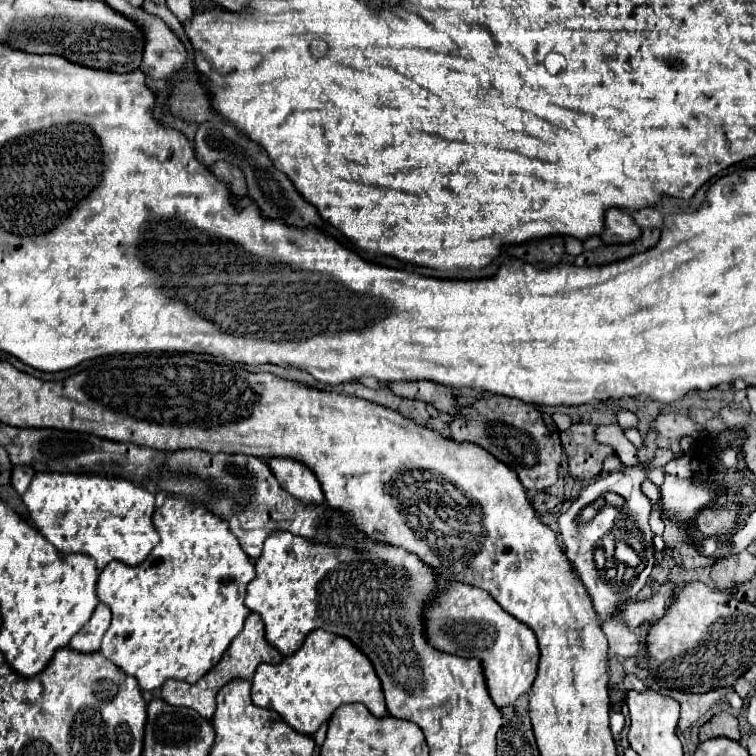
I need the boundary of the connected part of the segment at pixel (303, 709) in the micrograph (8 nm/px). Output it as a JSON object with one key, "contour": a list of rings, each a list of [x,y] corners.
{"contour":[[[314,630],[306,636],[304,644],[300,646],[300,650],[288,658],[284,658],[280,664],[260,664],[256,668],[256,674],[252,678],[252,704],[258,708],[268,708],[274,710],[282,716],[282,720],[294,728],[300,734],[312,736],[322,722],[326,722],[332,712],[342,706],[342,704],[352,704],[352,702],[360,702],[364,704],[372,716],[382,718],[386,716],[386,702],[382,696],[382,686],[380,680],[370,664],[370,660],[358,652],[358,648],[354,648],[354,644],[350,644],[350,640],[342,638],[342,636],[334,636],[334,634],[326,634],[324,630]]]}

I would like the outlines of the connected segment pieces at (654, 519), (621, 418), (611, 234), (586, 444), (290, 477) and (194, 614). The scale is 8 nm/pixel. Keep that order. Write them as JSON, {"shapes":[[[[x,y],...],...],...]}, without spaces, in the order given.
{"shapes":[[[[655,507],[652,508],[650,519],[649,519],[649,524],[650,524],[651,530],[654,533],[654,535],[661,536],[663,534],[665,525],[661,518],[660,509],[655,508]]],[[[620,410],[618,412],[618,424],[620,424],[622,430],[626,430],[626,428],[638,428],[638,416],[632,414],[632,412],[628,412],[628,410]]],[[[612,208],[606,212],[606,230],[602,240],[606,244],[632,244],[642,236],[642,230],[634,222],[628,210]]],[[[572,424],[560,434],[566,452],[568,474],[574,480],[590,480],[602,472],[602,462],[614,454],[614,448],[596,440],[596,426]]],[[[270,458],[268,468],[274,472],[278,484],[304,504],[324,504],[324,494],[314,472],[292,458]]],[[[166,498],[166,502],[154,510],[152,514],[152,524],[156,528],[156,532],[160,534],[160,542],[158,546],[150,552],[150,556],[138,564],[138,566],[126,566],[122,562],[110,562],[98,576],[98,584],[96,584],[96,596],[102,604],[106,604],[110,610],[112,610],[112,624],[108,628],[108,632],[104,634],[102,638],[102,648],[100,648],[100,654],[104,658],[108,658],[112,664],[116,664],[124,674],[128,676],[134,676],[140,684],[142,690],[154,690],[154,688],[160,688],[168,678],[174,678],[174,680],[184,680],[188,684],[194,684],[198,682],[210,668],[214,668],[222,654],[226,652],[226,648],[230,646],[230,642],[242,632],[242,626],[244,626],[244,620],[246,616],[250,614],[250,610],[246,608],[244,604],[244,598],[246,598],[246,586],[250,584],[250,580],[254,580],[254,564],[248,556],[244,556],[236,536],[228,530],[228,524],[224,520],[218,520],[218,516],[214,516],[206,506],[202,504],[194,504],[194,502],[186,502],[182,506],[182,498]]]]}

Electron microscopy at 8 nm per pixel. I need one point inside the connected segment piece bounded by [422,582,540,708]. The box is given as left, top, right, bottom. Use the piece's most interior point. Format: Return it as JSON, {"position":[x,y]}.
{"position":[462,619]}

